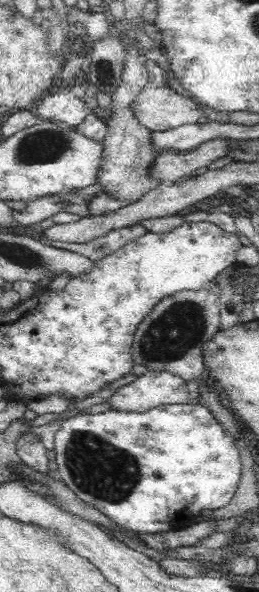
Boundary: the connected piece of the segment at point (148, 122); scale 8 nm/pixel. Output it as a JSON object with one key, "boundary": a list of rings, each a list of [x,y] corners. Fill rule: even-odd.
{"boundary":[[[145,83],[130,104],[132,117],[150,132],[161,132],[204,120],[200,104],[161,84]]]}

